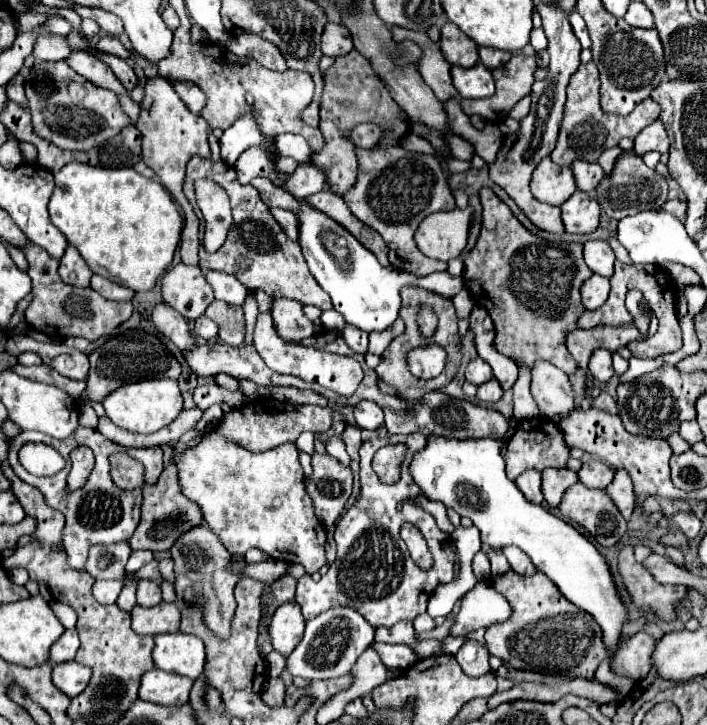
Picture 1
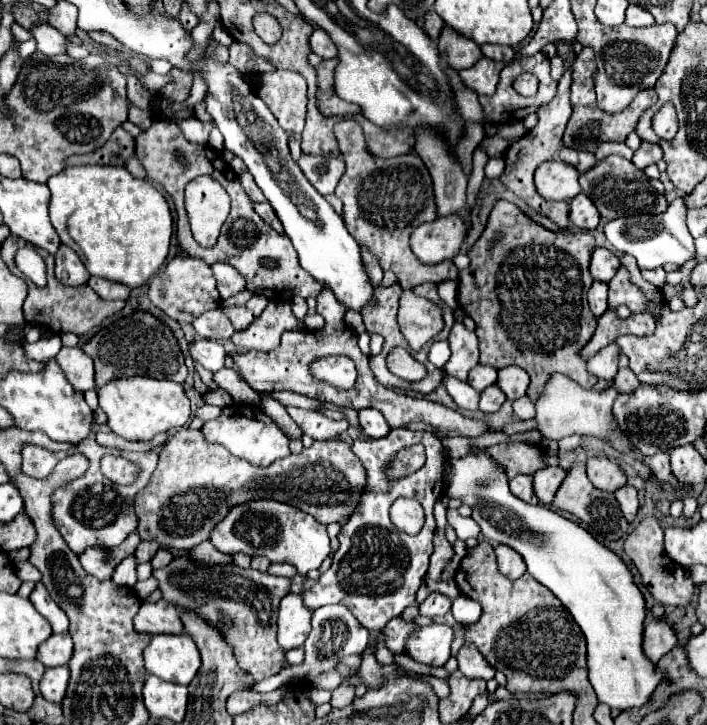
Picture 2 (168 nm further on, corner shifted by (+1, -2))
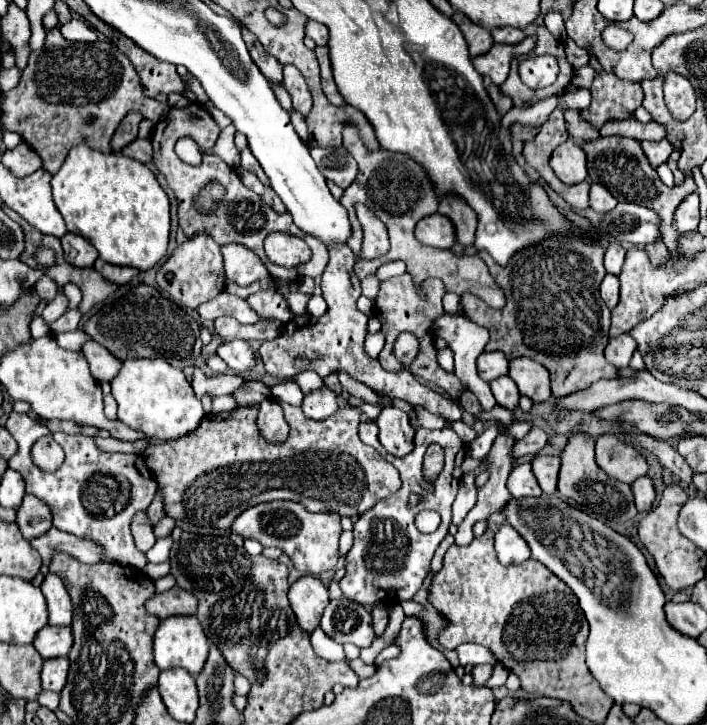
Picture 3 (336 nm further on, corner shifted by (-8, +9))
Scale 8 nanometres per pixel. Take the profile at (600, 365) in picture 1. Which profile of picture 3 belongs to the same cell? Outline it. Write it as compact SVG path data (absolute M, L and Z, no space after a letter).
M623 333L623 335L609 339L609 343L605 347L605 357L611 365L615 365L617 369L623 369L623 367L629 365L635 349L637 349L635 339L629 333Z

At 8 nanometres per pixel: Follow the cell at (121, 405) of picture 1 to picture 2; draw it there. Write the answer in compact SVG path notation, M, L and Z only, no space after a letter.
M148 376L114 378L98 388L100 408L108 416L112 432L126 440L152 440L160 432L182 428L190 422L190 400L184 388L170 380L156 380Z

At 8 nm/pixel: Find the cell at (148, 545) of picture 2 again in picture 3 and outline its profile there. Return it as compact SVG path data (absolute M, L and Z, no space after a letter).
M163 517L163 519L153 527L153 533L155 533L157 539L159 539L159 537L167 537L167 535L171 535L173 527L175 527L175 521L173 521L171 517Z

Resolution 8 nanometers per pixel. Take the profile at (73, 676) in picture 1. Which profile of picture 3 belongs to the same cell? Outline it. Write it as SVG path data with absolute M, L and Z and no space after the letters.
M67 657L47 659L47 661L43 663L43 671L41 671L41 683L43 683L43 689L61 693L65 681L67 681L67 669L69 669Z

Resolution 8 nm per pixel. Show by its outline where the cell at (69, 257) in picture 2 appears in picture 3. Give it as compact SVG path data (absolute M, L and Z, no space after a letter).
M67 233L61 237L63 243L63 251L65 257L71 261L71 265L75 267L91 267L95 263L95 259L99 257L93 249L91 243L85 241L85 237L79 237L75 233Z

